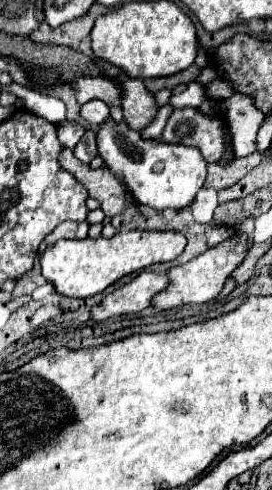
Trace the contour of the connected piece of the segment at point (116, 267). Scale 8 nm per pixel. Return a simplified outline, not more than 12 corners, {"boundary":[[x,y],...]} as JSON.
{"boundary":[[175,231],[61,239],[43,277],[87,299],[133,271],[183,253]]}

